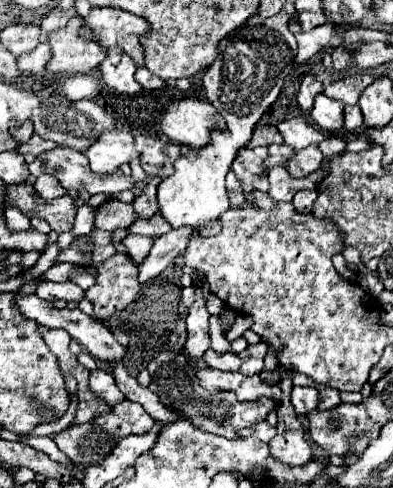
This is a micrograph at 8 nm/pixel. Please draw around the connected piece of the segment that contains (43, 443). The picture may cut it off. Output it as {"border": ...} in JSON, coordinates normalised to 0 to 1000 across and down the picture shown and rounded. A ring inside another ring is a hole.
{"border":[[[122,893],[74,895],[71,904],[69,900],[53,900],[53,906],[69,908],[79,916],[117,928],[132,943],[148,945],[170,957],[183,953],[178,941],[148,920],[137,904]]]}

